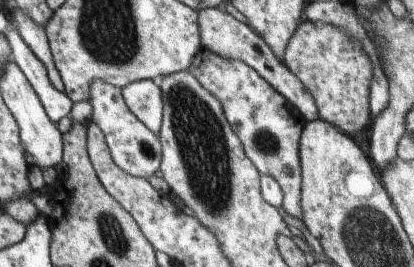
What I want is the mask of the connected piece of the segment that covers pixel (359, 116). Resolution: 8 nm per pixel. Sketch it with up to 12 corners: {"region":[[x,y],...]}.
{"region":[[301,23],[282,61],[319,119],[369,126],[372,67],[360,44]]}

